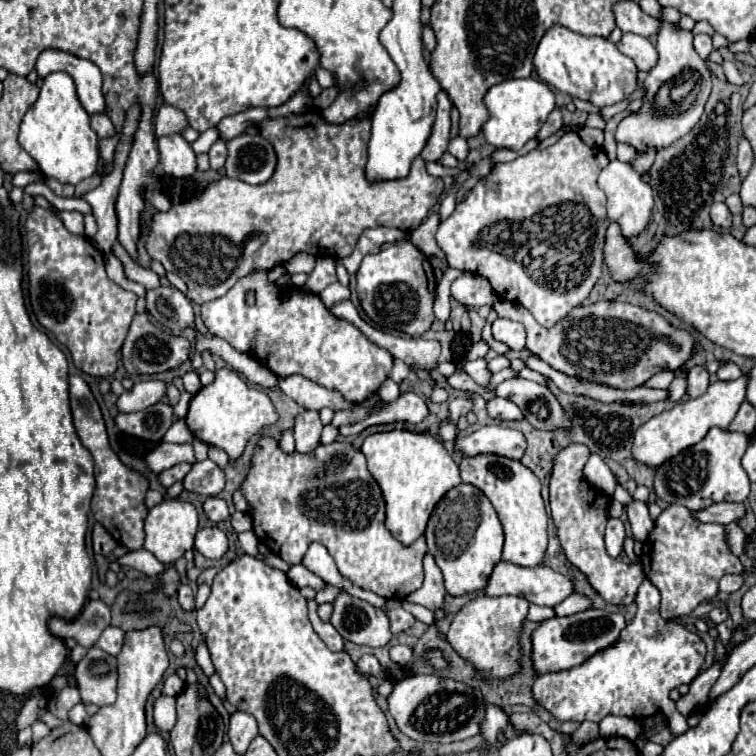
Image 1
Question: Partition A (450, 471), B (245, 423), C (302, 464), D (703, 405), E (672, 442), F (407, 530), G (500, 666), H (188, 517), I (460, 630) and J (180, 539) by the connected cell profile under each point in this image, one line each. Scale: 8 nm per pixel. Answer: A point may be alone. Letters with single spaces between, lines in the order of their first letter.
A F
B
C
D E
G I
H J

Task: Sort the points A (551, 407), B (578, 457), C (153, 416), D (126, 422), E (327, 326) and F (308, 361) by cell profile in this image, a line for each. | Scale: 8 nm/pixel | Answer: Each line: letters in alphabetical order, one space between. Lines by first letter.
A
B
C D
E F

